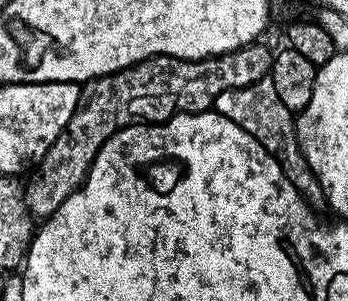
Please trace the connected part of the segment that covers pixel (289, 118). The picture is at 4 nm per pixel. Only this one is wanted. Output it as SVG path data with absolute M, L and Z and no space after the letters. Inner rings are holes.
M269 76L256 80L254 84L248 84L244 88L220 92L220 96L216 96L213 109L228 116L228 120L240 124L248 133L256 136L256 140L263 142L284 168L284 176L292 180L294 187L311 206L318 208L326 202L326 192L318 183L318 177L312 172L298 142L295 111L290 110L288 104L284 104L284 100L280 100L280 95L276 93L276 84L272 84Z

